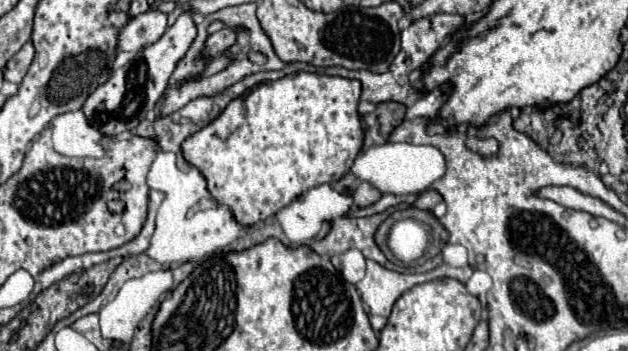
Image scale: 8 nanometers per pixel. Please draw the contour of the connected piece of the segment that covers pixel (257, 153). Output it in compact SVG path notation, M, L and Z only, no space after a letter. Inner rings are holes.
M297 72L269 84L259 84L245 96L231 100L213 122L183 142L181 152L183 158L205 176L209 194L219 204L231 208L233 218L239 224L251 226L277 214L297 196L301 196L301 192L307 192L319 184L333 184L345 172L349 172L357 152L361 152L363 146L361 116L357 114L359 96L359 80Z

